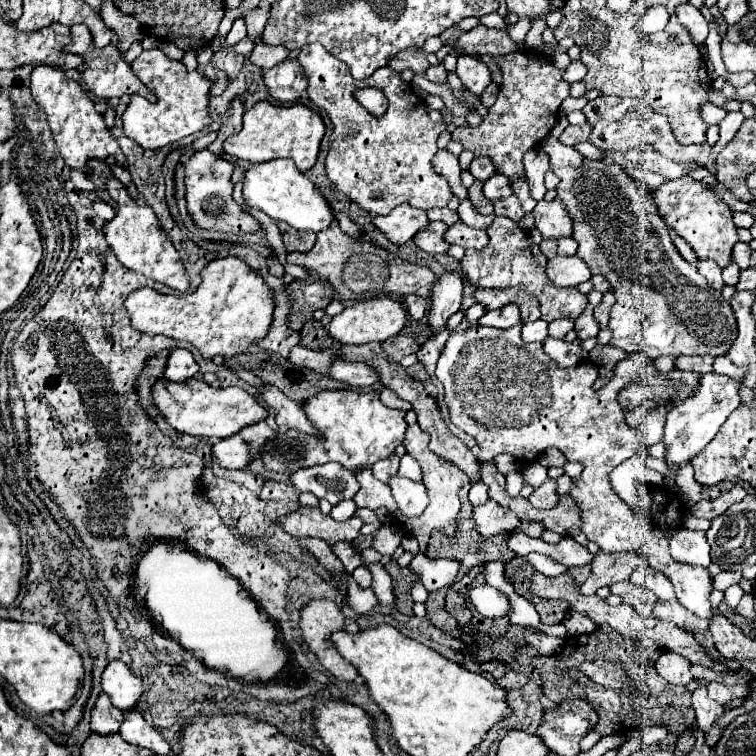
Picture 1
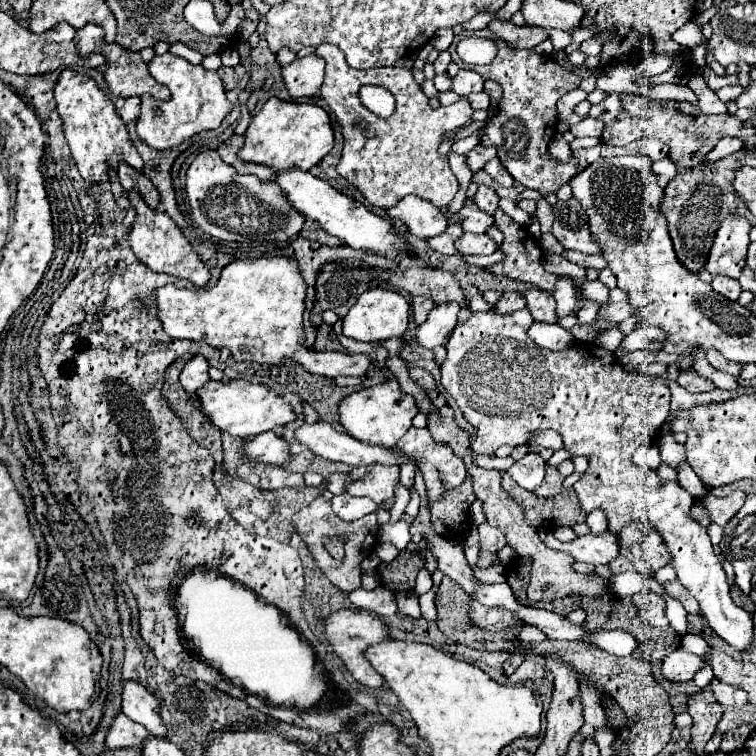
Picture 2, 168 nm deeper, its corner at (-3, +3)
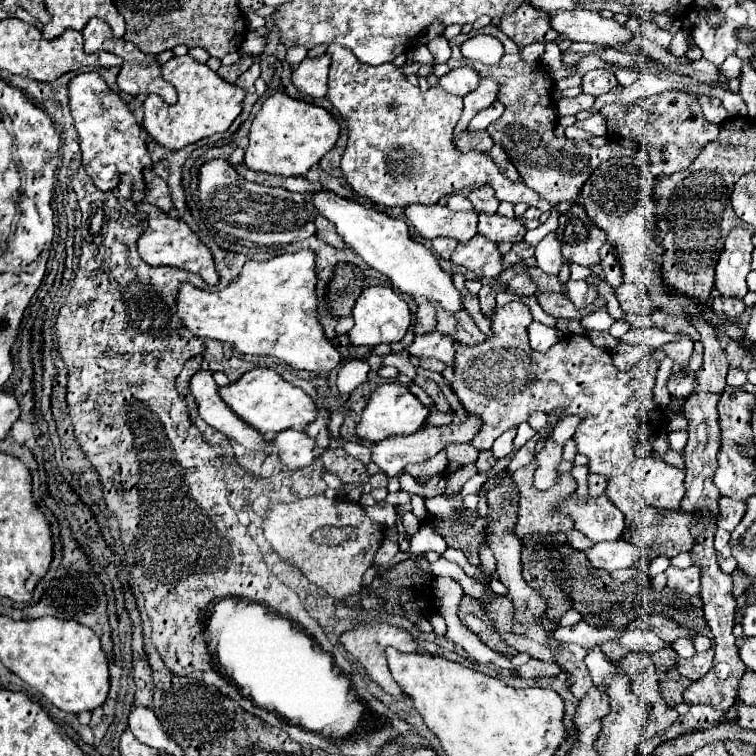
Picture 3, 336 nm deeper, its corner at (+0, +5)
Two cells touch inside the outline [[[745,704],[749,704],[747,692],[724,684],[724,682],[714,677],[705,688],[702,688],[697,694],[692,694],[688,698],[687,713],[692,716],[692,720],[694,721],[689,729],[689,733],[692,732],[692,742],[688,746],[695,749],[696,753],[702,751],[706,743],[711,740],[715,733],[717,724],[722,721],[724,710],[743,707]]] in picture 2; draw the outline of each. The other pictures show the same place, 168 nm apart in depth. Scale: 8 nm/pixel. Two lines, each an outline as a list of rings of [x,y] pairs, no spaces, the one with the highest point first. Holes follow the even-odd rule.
[[[715,677],[709,684],[711,684],[715,694],[715,700],[718,700],[724,709],[730,710],[730,708],[743,707],[745,704],[749,704],[747,692],[742,691],[742,689],[724,684]]]
[[[711,684],[688,698],[687,713],[694,721],[689,729],[689,733],[692,732],[692,742],[688,746],[695,749],[696,753],[702,751],[711,740],[717,724],[722,721],[724,710],[718,700],[715,700]]]

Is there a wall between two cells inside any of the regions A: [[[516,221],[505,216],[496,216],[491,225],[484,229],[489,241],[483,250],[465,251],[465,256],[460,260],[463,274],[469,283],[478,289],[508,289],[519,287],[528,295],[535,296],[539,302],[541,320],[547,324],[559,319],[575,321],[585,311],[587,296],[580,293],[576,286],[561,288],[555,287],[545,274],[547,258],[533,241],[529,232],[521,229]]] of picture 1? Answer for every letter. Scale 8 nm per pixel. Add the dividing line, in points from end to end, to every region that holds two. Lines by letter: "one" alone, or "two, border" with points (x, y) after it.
A: one

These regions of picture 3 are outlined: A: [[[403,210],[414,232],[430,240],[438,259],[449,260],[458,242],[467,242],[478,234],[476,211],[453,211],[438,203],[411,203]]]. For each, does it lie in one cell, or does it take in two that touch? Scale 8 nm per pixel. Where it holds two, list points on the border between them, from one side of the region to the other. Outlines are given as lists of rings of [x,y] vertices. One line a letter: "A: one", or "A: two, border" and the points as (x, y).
A: two, border (430, 241), (437, 236), (454, 237), (458, 241)

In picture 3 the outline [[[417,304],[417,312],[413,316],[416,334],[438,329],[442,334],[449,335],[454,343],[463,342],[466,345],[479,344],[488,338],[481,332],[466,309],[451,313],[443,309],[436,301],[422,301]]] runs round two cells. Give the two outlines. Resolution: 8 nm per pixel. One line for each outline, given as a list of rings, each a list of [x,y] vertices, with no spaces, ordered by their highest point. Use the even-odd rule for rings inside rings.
[[[430,301],[418,302],[417,309],[413,316],[415,320],[414,332],[423,334],[436,329],[436,310],[431,306]]]
[[[430,301],[431,306],[436,310],[436,329],[442,334],[449,335],[454,343],[463,342],[466,345],[474,345],[484,342],[488,338],[478,328],[475,320],[466,309],[458,310],[457,313],[451,313],[441,307],[436,301]]]

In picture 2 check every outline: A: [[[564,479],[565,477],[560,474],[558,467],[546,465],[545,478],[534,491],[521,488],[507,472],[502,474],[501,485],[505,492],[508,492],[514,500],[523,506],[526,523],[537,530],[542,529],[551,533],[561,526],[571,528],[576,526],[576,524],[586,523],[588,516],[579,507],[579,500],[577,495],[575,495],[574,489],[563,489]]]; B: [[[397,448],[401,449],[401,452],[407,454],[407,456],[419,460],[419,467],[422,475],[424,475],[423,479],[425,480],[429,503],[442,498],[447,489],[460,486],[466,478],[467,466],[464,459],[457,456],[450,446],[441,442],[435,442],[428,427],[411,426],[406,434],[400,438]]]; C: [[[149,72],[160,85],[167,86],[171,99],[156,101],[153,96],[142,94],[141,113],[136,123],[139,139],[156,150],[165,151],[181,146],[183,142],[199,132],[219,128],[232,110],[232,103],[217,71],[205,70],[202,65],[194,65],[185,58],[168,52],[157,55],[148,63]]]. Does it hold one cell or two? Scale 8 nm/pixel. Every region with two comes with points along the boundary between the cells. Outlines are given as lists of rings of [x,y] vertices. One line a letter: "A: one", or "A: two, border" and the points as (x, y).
A: two, border (563, 489), (550, 497), (542, 497), (533, 492)
B: one
C: one

